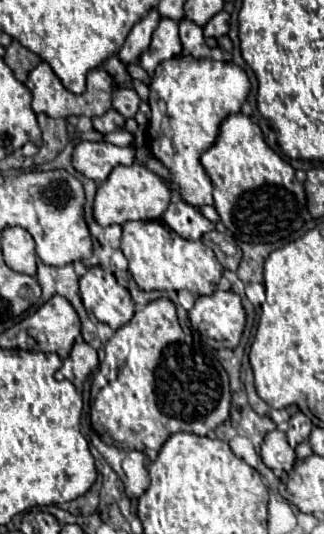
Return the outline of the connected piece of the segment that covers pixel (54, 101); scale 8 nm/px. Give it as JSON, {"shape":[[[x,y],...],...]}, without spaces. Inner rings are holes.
{"shape":[[[44,61],[38,67],[34,67],[34,71],[30,71],[26,87],[32,91],[32,109],[36,113],[46,113],[48,117],[54,117],[54,119],[56,117],[70,117],[70,115],[98,117],[98,115],[104,115],[108,109],[112,109],[112,89],[114,89],[114,83],[112,83],[110,73],[106,73],[102,67],[98,67],[98,69],[88,73],[88,87],[86,87],[86,93],[82,93],[82,95],[70,93],[62,85],[62,81],[54,75],[50,65],[44,63]]]}

